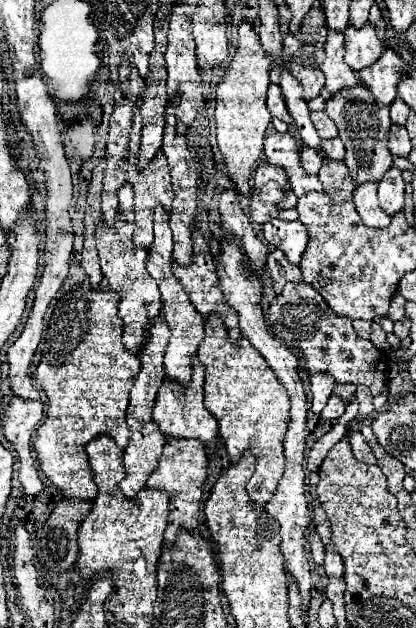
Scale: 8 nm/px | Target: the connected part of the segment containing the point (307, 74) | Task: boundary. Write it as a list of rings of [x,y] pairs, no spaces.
[[[303,46],[295,58],[287,60],[287,70],[299,80],[303,86],[303,100],[311,100],[319,96],[321,88],[325,86],[325,76],[319,70],[325,58],[323,49],[319,50],[315,46]]]

